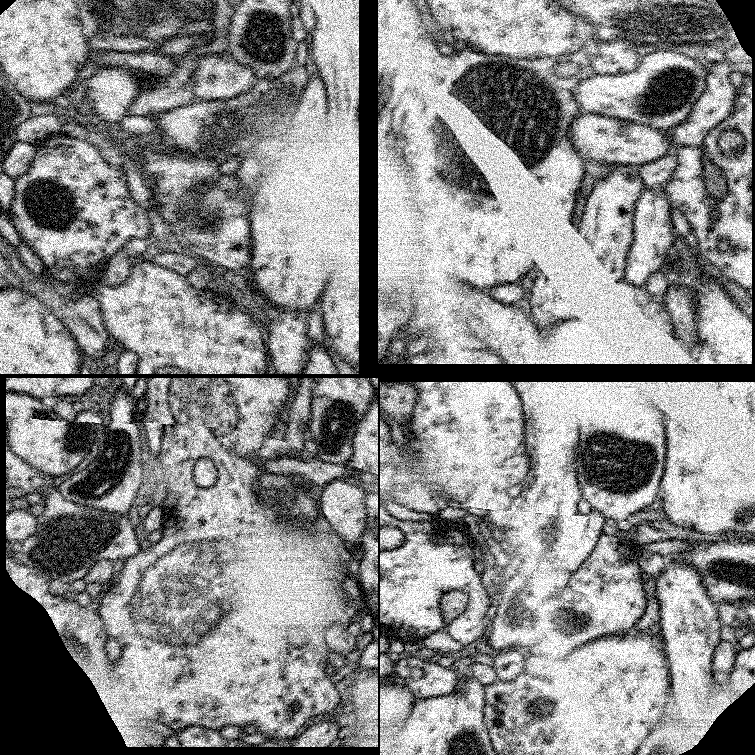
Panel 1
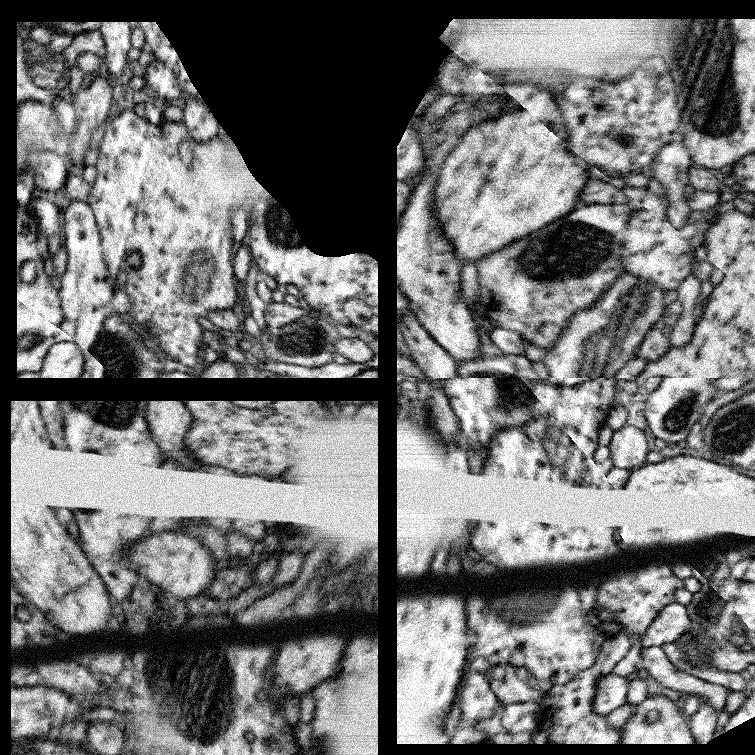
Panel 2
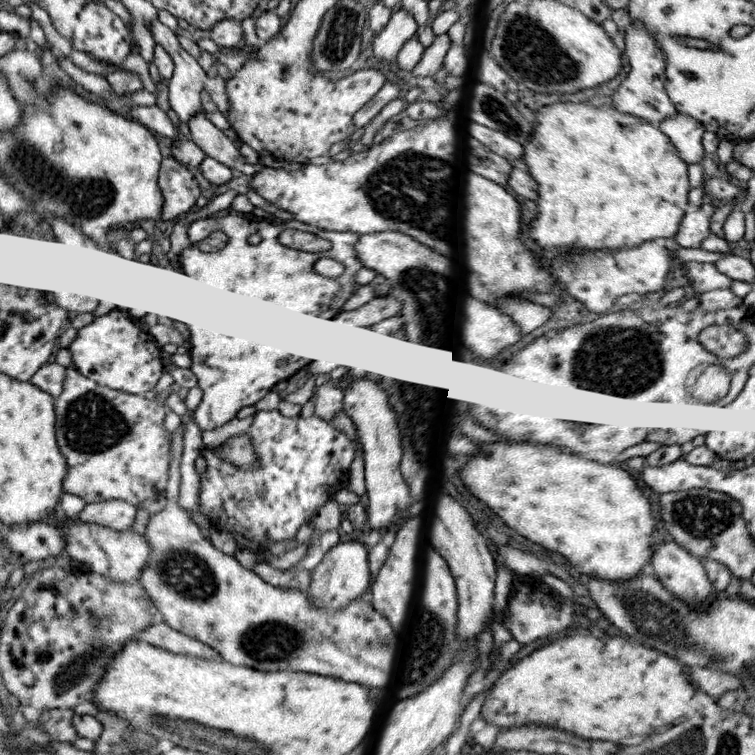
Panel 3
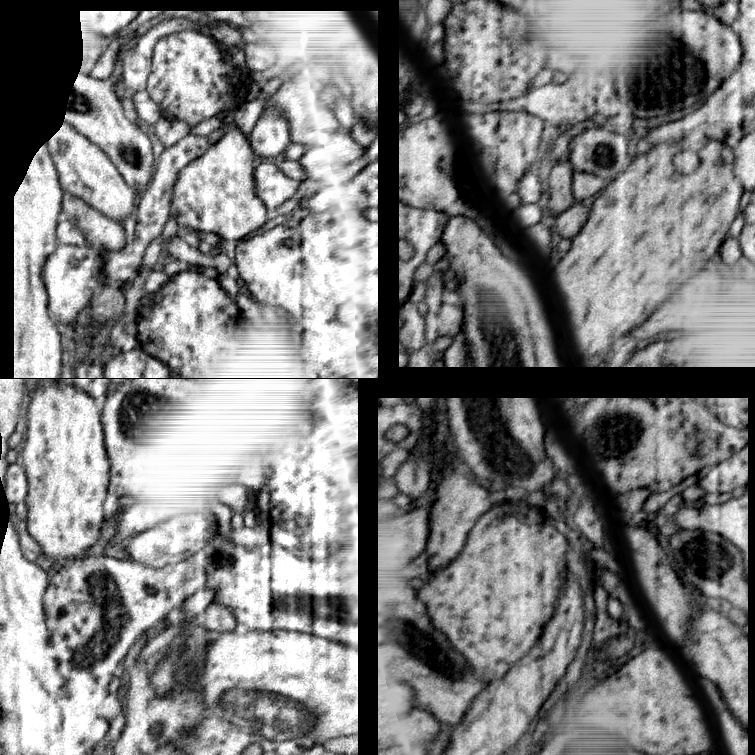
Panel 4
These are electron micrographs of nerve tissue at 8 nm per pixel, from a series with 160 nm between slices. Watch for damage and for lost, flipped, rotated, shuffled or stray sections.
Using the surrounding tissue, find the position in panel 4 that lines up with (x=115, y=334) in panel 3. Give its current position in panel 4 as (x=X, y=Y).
(x=191, y=316)

